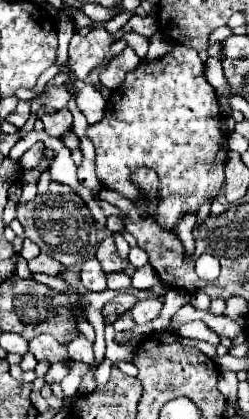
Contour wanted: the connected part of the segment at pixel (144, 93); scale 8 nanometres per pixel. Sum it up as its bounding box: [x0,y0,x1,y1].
[87,42,227,230]

